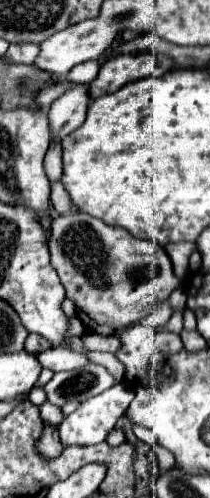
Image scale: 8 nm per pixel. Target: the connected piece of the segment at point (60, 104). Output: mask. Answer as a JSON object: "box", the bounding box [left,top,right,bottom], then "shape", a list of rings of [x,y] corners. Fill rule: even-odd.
{"box":[50,84,90,140],"shape":[[[72,84],[58,100],[50,106],[50,132],[54,140],[62,140],[66,134],[76,130],[84,118],[90,104],[90,88],[84,84]]]}

